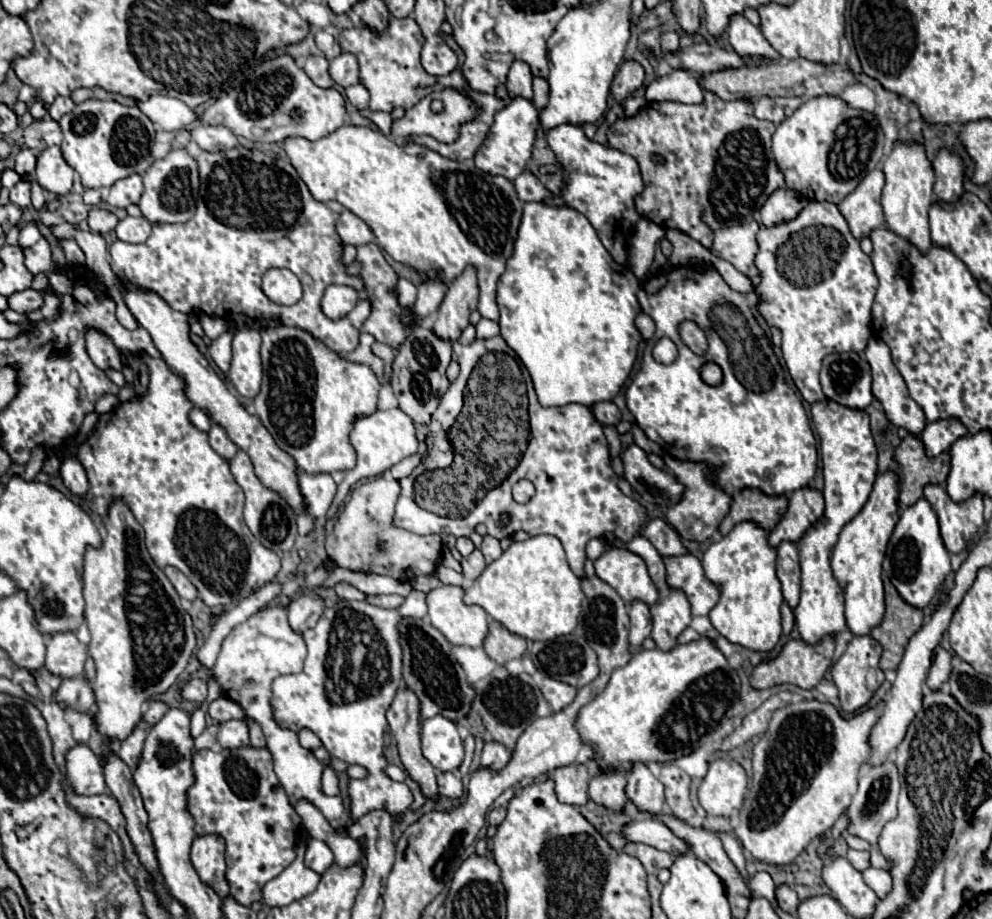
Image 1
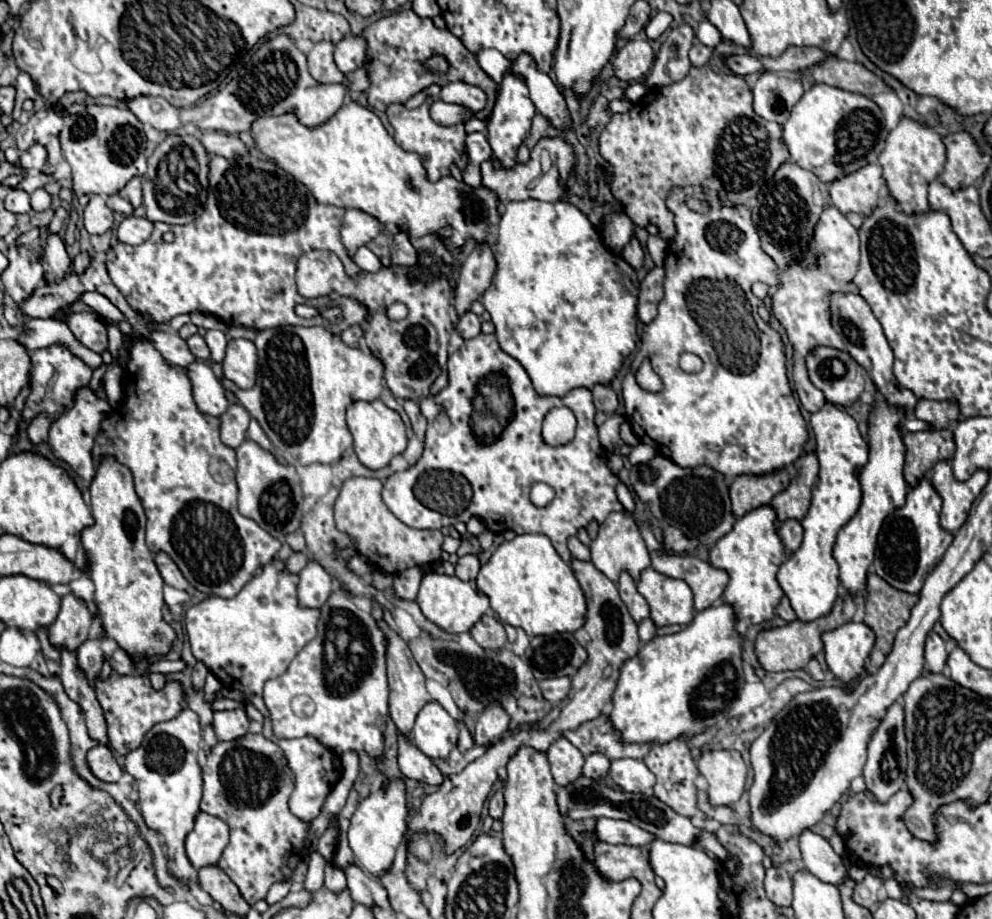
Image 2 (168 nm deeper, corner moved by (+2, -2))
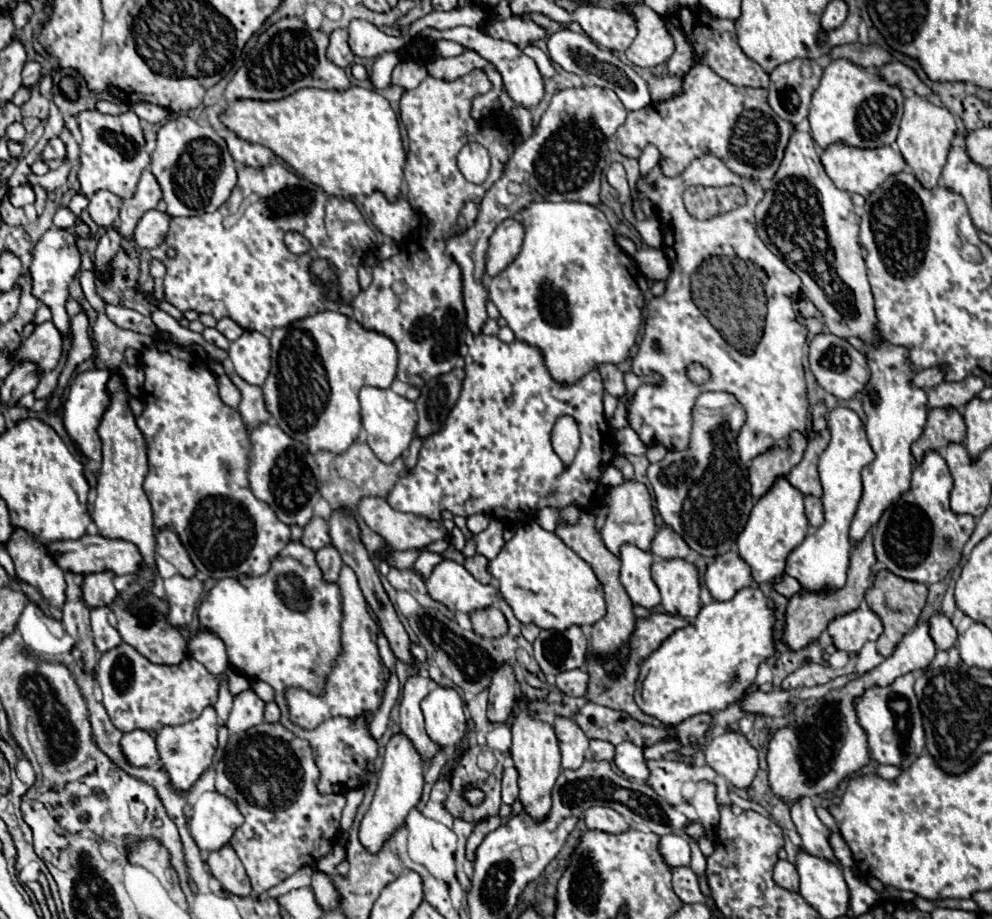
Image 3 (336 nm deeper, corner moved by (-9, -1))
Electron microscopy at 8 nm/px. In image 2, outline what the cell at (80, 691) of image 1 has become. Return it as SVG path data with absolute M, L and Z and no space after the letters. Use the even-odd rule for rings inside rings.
M100 639L94 641L86 641L80 645L80 649L76 651L78 655L78 665L80 671L84 673L84 677L88 677L88 683L94 687L96 679L100 677L102 671L102 649L100 649Z

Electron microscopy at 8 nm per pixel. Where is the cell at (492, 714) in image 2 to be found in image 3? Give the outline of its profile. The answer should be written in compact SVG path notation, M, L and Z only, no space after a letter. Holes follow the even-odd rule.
M501 664L495 670L495 676L489 686L489 710L487 716L491 722L507 722L515 706L515 692L519 690L519 682L511 672L509 664Z

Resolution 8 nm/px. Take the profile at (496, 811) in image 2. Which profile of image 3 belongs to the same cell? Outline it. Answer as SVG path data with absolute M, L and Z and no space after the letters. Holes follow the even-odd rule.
M505 768L505 770L503 770L501 794L503 794L503 802L505 802L505 804L513 804L513 802L517 800L517 796L519 796L517 778L519 778L519 774L515 772L515 768Z

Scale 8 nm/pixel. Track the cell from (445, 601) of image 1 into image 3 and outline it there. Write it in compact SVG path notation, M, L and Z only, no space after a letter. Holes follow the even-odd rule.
M443 560L433 568L427 580L427 590L433 600L445 604L449 610L461 612L487 608L497 598L497 590L493 586L477 582L465 566L453 560Z

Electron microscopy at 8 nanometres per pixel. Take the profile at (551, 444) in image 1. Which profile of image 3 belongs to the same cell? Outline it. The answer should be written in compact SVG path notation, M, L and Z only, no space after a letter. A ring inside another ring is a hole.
M479 334L475 336L465 356L465 380L461 396L455 408L449 412L445 428L423 442L417 466L411 474L401 476L387 502L395 510L425 516L429 520L441 520L441 510L451 510L453 514L465 518L481 512L501 520L507 528L517 528L533 520L535 510L543 506L563 508L575 504L589 510L591 506L595 508L597 502L601 504L603 500L595 500L603 492L599 486L599 478L611 458L613 440L609 424L605 424L603 416L603 382L597 370L587 372L575 384L559 384L549 374L541 348L535 348L521 340L505 344L497 336ZM561 416L575 418L581 434L581 446L569 468L563 468L561 458L551 446L551 430Z

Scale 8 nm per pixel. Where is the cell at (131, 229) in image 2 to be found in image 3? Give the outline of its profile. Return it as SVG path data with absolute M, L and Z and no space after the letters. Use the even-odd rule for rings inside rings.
M149 210L137 224L135 230L135 242L139 248L155 248L159 244L163 244L167 230L169 230L169 220L171 216L167 216L165 212L157 212L157 210Z

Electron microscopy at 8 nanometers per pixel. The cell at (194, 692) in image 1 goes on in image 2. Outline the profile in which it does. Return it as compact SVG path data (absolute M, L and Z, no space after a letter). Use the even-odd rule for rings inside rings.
M198 663L192 671L192 685L196 691L202 691L204 689L204 681L206 681L206 675L208 675L208 669L204 663Z

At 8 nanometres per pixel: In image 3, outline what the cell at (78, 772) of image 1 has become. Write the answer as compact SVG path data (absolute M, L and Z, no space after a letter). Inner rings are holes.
M143 730L127 732L127 734L123 734L121 748L123 748L123 752L131 764L161 768L153 732L143 732Z

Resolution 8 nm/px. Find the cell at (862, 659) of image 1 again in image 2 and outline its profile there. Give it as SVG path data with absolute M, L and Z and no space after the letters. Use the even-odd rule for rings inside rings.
M846 623L822 635L828 669L844 683L866 673L866 659L874 647L874 631L864 623Z

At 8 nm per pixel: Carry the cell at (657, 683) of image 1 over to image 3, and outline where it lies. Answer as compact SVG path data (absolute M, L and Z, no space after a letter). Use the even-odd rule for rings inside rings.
M757 584L741 588L727 602L713 600L701 606L693 622L673 632L641 664L637 706L663 724L679 724L701 712L725 710L753 684L759 664L775 654L773 624L775 608Z

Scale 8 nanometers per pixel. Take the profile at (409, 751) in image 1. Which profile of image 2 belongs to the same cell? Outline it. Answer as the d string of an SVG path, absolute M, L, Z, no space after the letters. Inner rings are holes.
M372 603L372 617L378 621L378 625L386 631L386 637L388 637L388 683L390 683L390 701L388 701L388 707L390 707L390 717L398 729L398 735L402 737L410 737L410 731L412 731L412 725L416 721L416 713L420 713L420 709L432 701L430 693L426 691L426 685L424 685L424 675L418 667L418 663L414 661L406 641L402 641L382 619L382 611L380 611L380 605L378 603Z

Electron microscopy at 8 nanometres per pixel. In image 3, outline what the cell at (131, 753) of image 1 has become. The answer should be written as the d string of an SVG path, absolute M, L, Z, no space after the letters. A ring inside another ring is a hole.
M119 644L111 648L111 652L105 652L95 668L95 674L103 692L103 704L109 712L109 718L115 724L115 728L119 728L121 732L131 732L137 728L157 732L163 726L191 722L207 706L213 706L217 702L217 692L221 684L221 676L207 672L207 668L203 668L203 664L199 664L193 656L185 656L179 664L173 664L173 666L151 664L151 660L147 660L145 656L139 656L139 652L135 652L135 648L131 648L129 644Z

